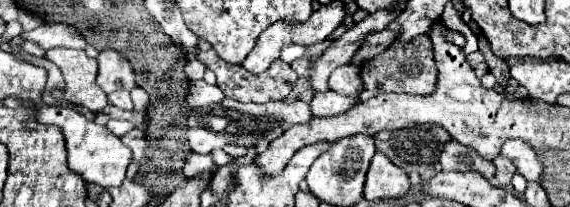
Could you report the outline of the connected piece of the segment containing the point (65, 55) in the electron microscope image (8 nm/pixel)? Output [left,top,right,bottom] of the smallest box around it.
[45,48,109,112]

